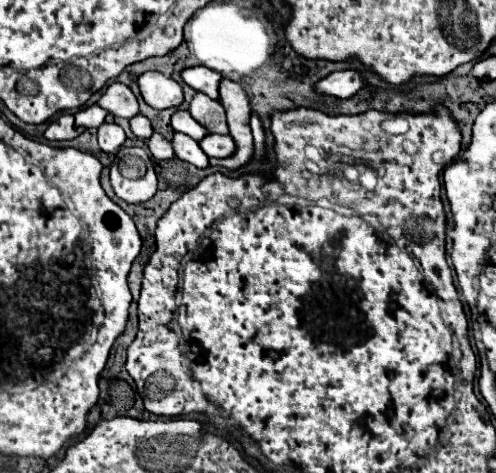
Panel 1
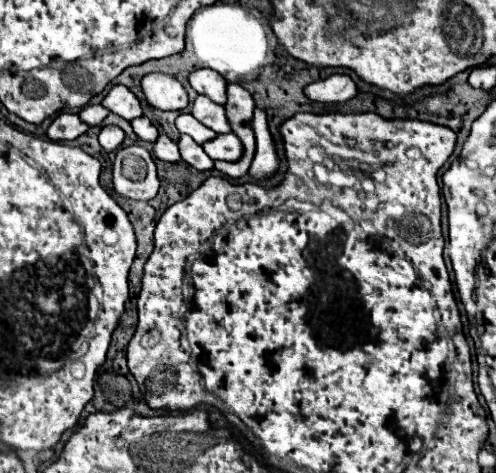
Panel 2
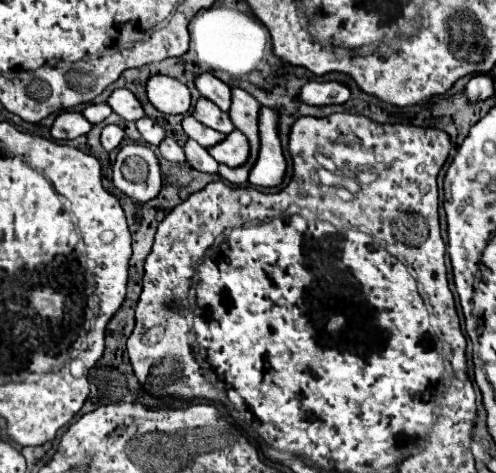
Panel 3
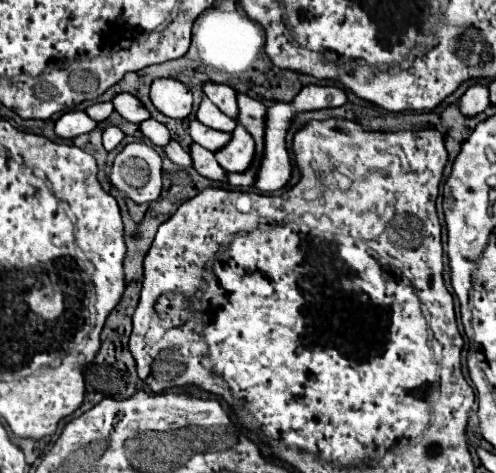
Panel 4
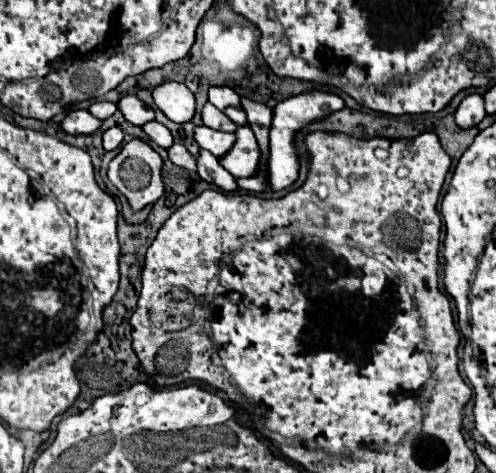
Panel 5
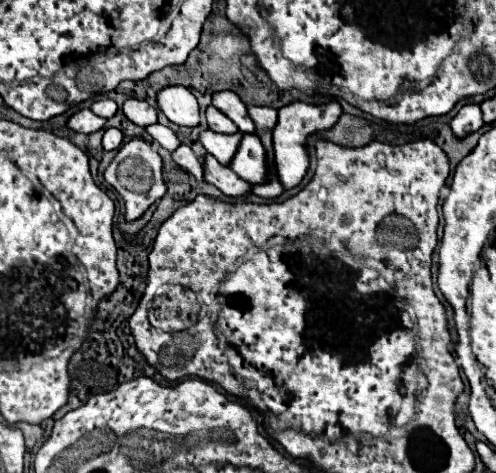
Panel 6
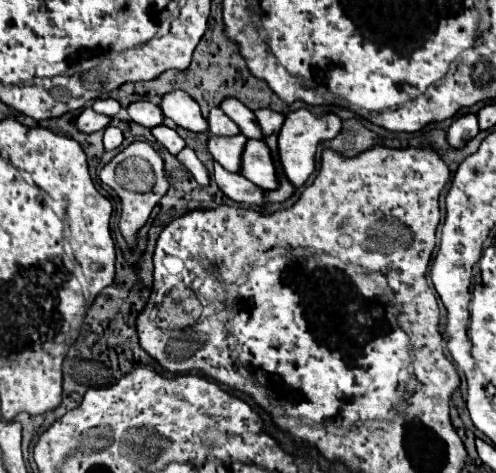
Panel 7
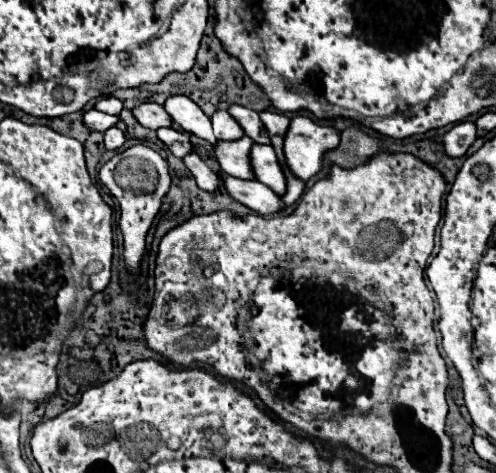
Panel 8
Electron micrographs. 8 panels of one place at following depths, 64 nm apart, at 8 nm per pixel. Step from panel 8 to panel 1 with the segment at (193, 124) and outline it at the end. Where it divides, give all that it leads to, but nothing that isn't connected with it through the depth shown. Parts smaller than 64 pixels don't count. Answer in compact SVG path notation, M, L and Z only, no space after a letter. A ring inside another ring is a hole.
M144 72L138 78L138 86L146 104L156 110L178 108L184 102L180 84L160 72Z

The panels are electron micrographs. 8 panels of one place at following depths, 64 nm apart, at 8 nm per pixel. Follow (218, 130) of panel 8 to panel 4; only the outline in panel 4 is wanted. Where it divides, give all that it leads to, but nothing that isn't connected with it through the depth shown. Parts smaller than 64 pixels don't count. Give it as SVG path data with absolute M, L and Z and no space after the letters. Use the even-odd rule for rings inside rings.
M204 98L200 108L198 108L198 120L202 124L206 124L208 128L222 130L222 132L232 132L236 128L236 122L232 118L224 116L208 98Z

